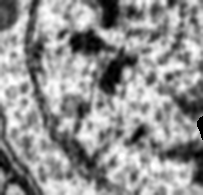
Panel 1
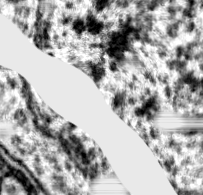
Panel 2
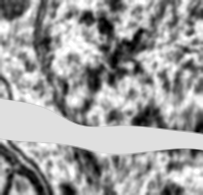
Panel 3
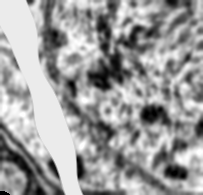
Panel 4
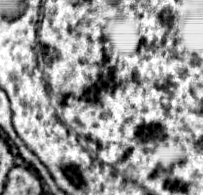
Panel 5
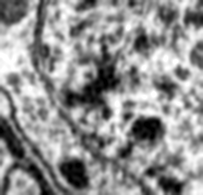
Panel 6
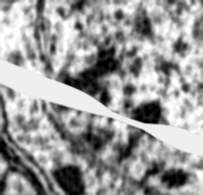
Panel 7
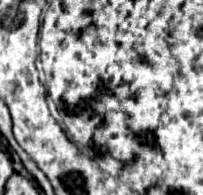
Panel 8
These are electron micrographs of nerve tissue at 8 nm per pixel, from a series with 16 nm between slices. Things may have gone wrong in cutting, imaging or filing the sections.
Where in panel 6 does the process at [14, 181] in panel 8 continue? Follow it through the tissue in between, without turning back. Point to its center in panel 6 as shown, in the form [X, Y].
[24, 192]

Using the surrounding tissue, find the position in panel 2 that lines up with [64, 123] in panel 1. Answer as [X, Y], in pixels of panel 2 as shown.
[57, 123]

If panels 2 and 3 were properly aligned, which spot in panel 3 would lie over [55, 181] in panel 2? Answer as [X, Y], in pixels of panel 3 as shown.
[64, 191]

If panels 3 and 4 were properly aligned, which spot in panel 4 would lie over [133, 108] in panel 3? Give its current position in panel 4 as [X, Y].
[140, 103]

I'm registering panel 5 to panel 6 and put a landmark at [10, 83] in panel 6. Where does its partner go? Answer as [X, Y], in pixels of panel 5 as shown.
[10, 81]

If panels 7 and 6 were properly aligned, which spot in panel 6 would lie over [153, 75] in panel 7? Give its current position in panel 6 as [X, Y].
[153, 93]

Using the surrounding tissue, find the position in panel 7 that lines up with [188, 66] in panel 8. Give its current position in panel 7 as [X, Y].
[190, 33]

